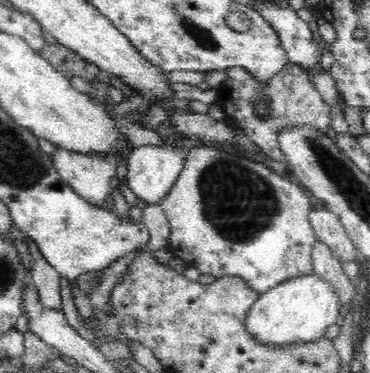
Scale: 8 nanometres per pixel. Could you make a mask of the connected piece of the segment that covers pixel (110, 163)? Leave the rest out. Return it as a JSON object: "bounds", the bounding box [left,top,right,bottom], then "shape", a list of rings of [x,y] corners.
{"bounds":[50,147,120,206],"shape":[[[55,147],[56,150],[50,155],[55,168],[61,175],[61,178],[67,182],[75,190],[75,193],[87,200],[95,206],[110,206],[111,200],[116,197],[114,190],[111,188],[111,179],[117,176],[117,164],[120,162],[120,157],[117,154],[101,157],[90,154],[79,154],[65,148]]]}

